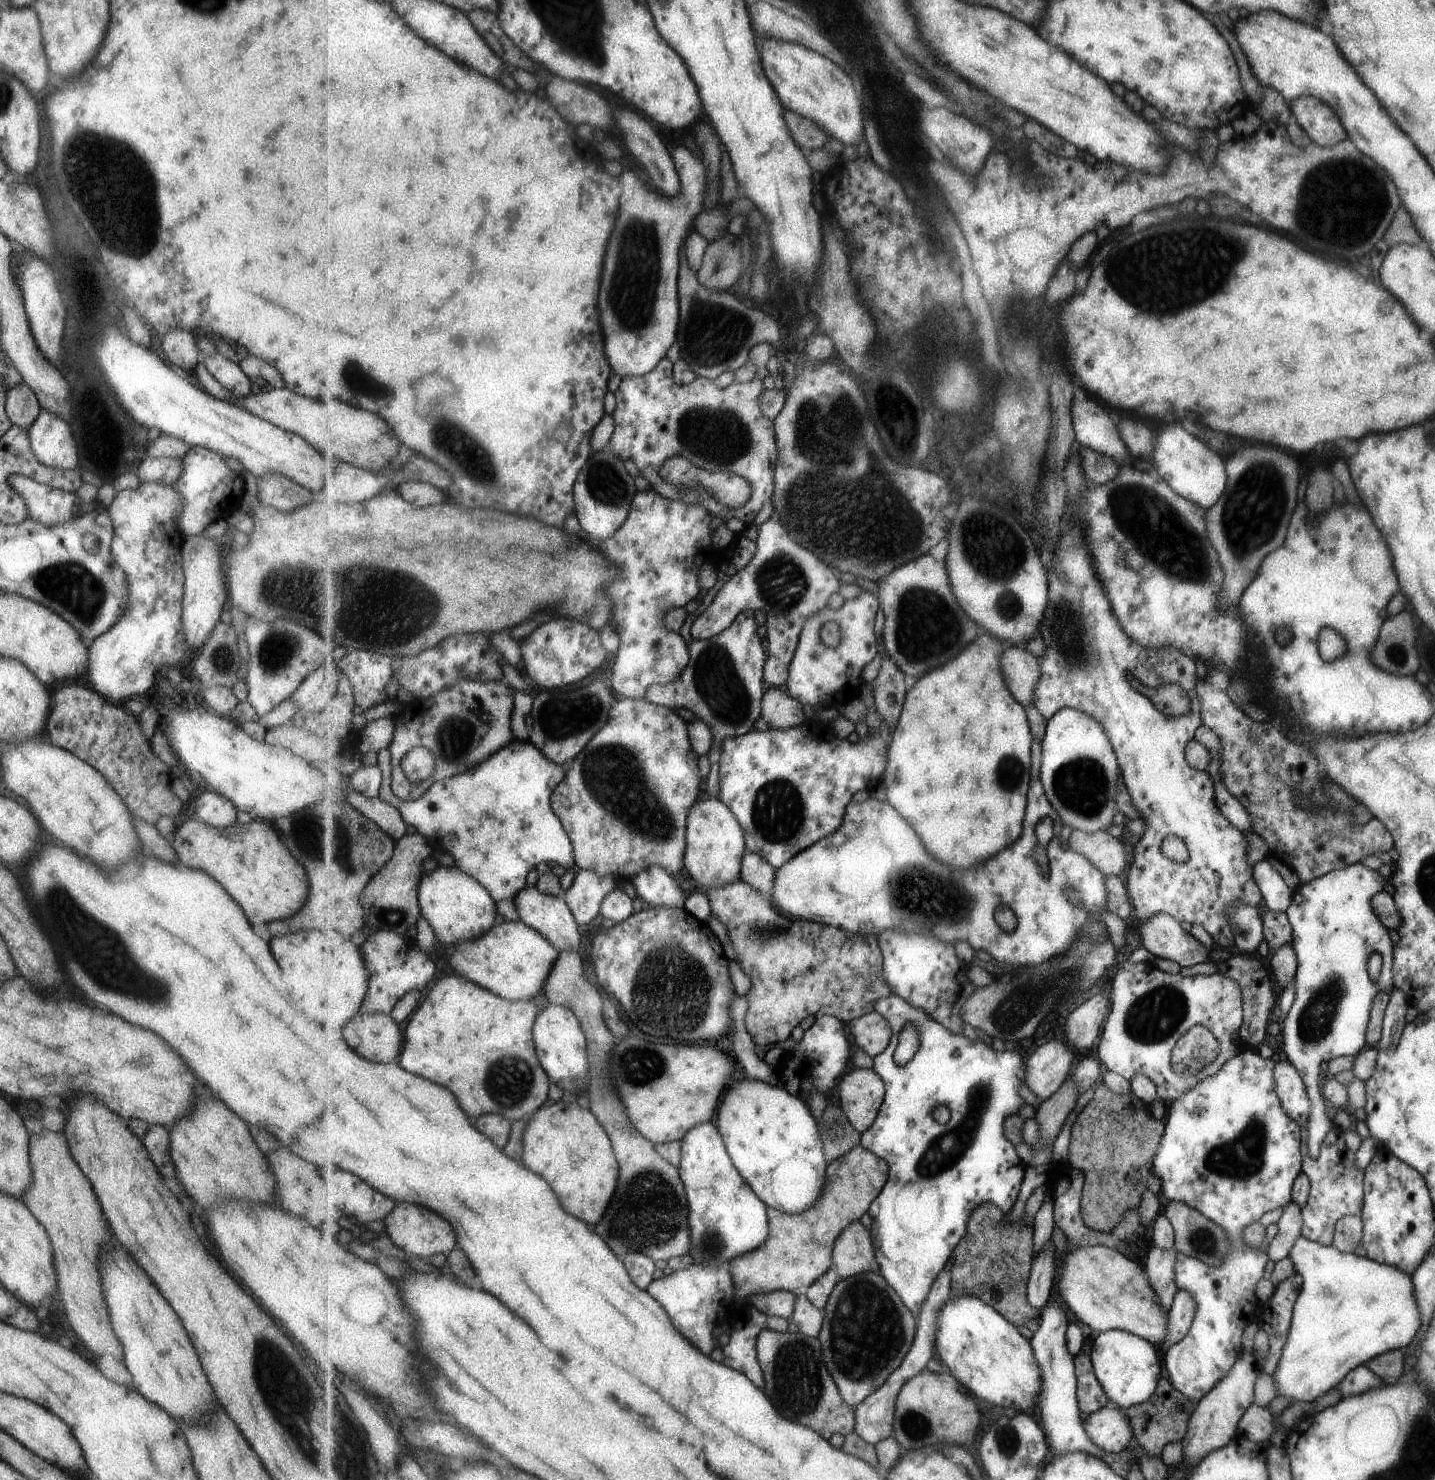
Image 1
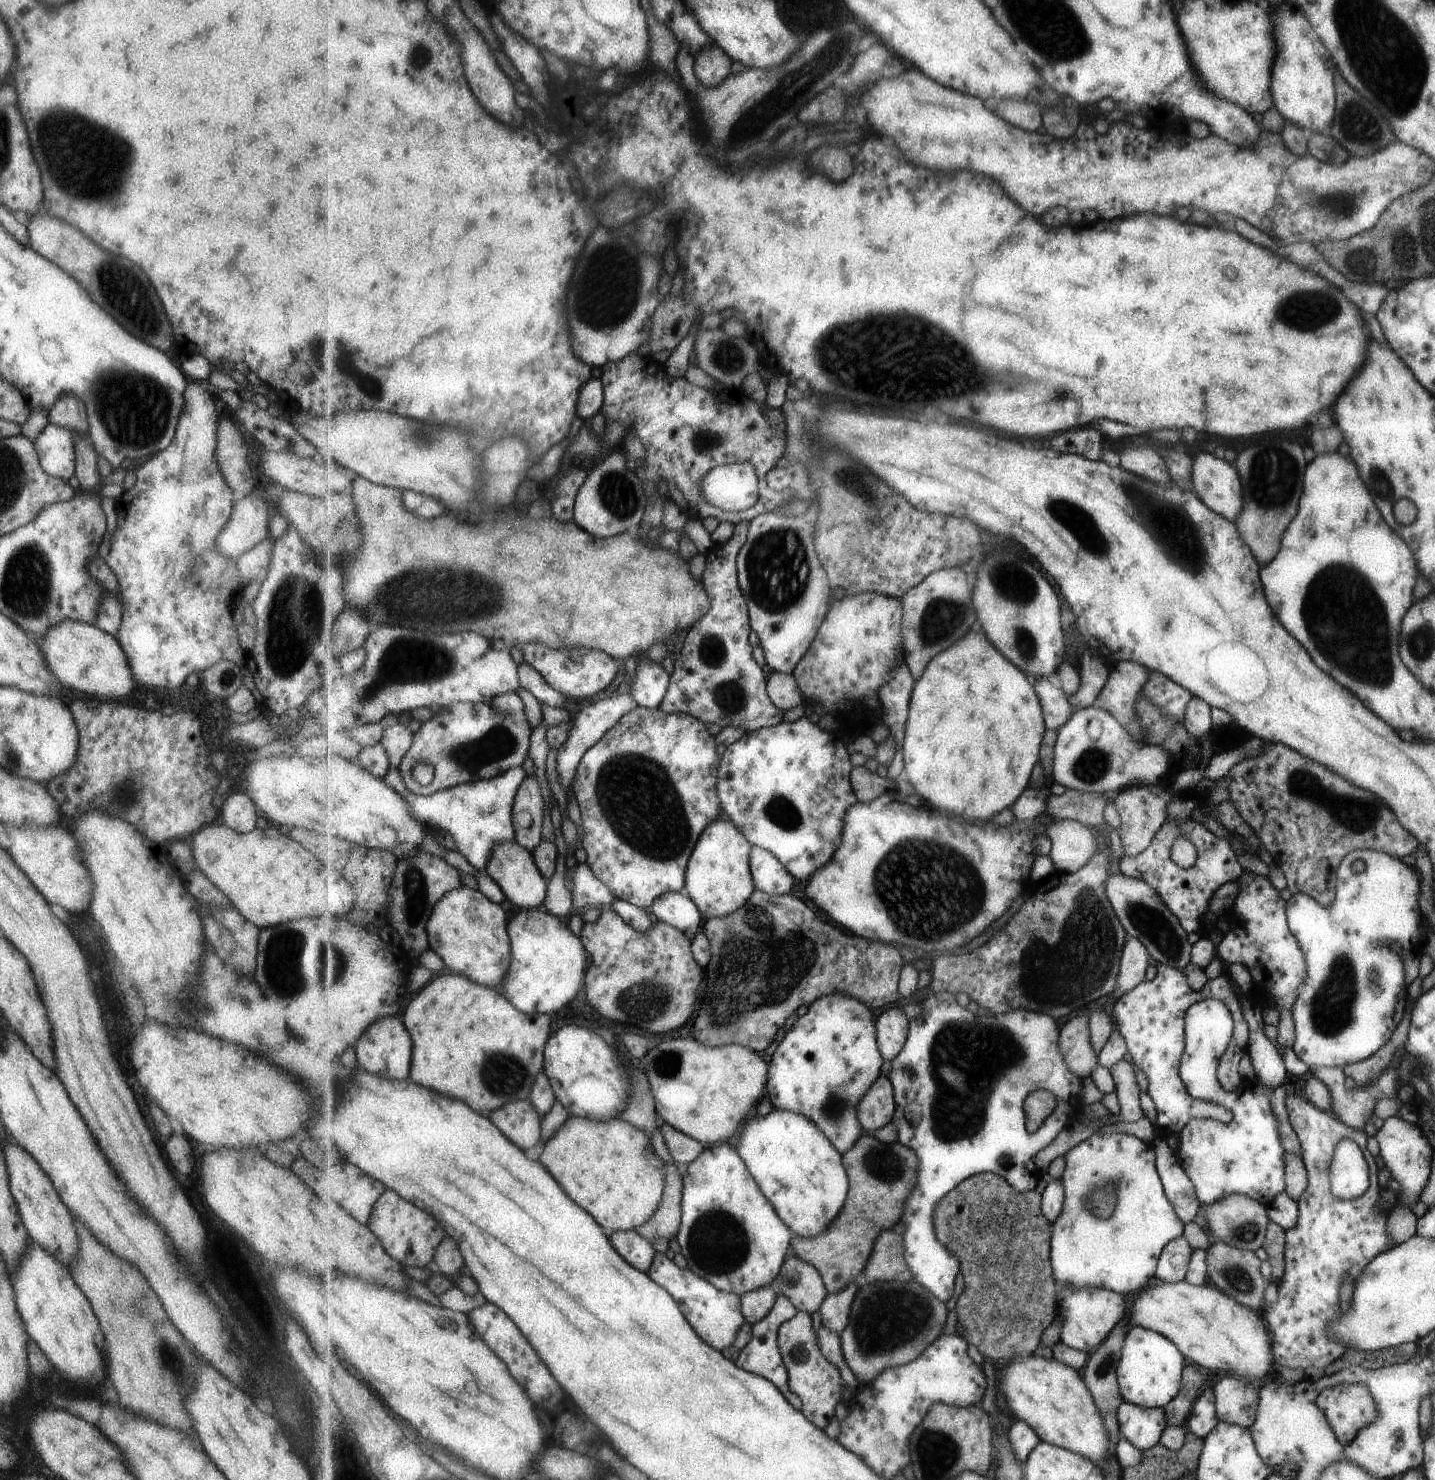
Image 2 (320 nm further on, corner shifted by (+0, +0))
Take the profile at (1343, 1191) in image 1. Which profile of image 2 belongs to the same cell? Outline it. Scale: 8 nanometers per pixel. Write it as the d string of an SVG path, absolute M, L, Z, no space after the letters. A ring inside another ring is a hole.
M1290 1094L1286 1096L1288 1121L1295 1132L1300 1146L1300 1159L1306 1170L1307 1184L1296 1200L1298 1205L1298 1221L1293 1228L1288 1228L1285 1234L1285 1274L1276 1286L1277 1302L1259 1314L1266 1323L1268 1333L1271 1334L1272 1365L1275 1373L1280 1368L1327 1367L1345 1352L1342 1342L1334 1341L1326 1335L1326 1325L1340 1316L1337 1301L1341 1275L1348 1274L1353 1281L1364 1267L1369 1265L1379 1253L1385 1253L1393 1247L1391 1238L1385 1232L1385 1212L1375 1210L1379 1202L1377 1194L1377 1162L1367 1152L1365 1147L1365 1133L1343 1124L1331 1112L1319 1110L1309 1100L1306 1102L1300 1096ZM1342 1139L1351 1139L1361 1149L1363 1158L1368 1166L1368 1185L1361 1196L1352 1199L1340 1199L1331 1195L1328 1183L1328 1165L1335 1144Z

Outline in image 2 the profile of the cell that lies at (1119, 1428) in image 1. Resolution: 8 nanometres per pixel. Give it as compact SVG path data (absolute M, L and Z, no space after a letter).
M1127 1401L1119 1407L1118 1419L1122 1436L1141 1451L1157 1445L1167 1426L1163 1407L1144 1409Z

